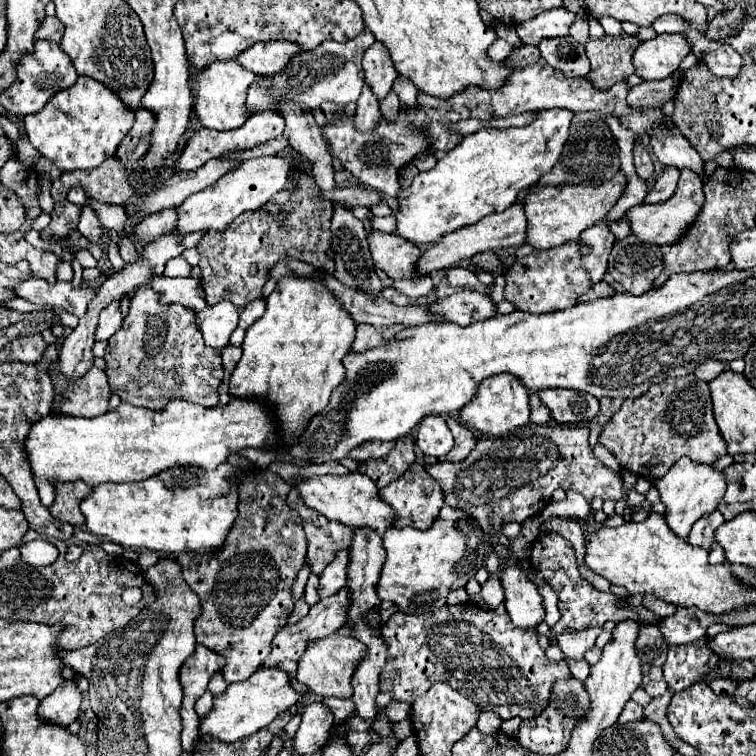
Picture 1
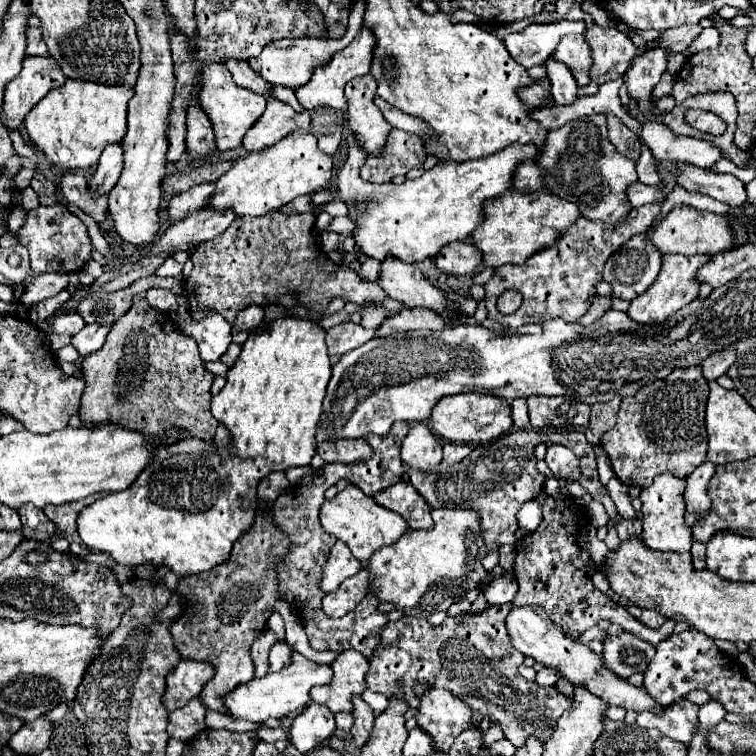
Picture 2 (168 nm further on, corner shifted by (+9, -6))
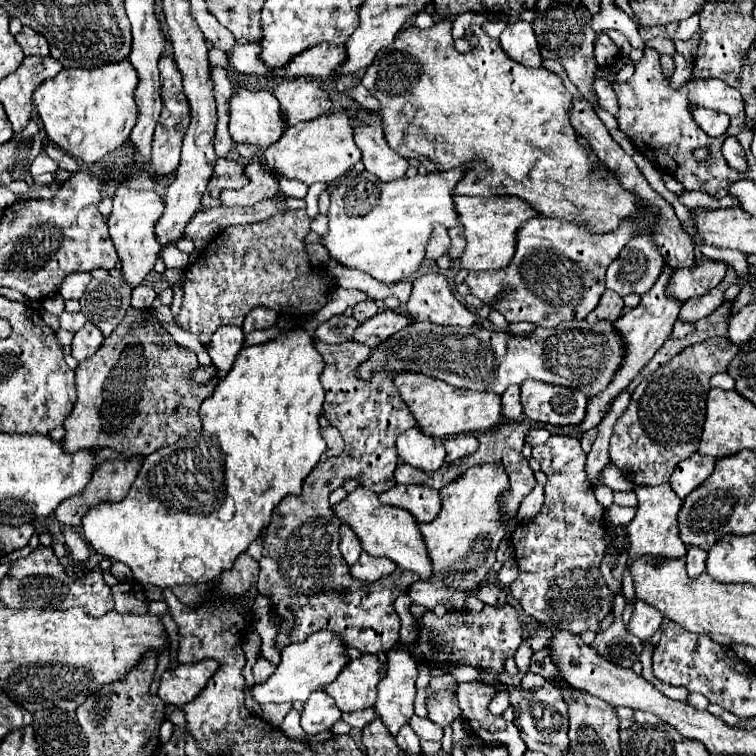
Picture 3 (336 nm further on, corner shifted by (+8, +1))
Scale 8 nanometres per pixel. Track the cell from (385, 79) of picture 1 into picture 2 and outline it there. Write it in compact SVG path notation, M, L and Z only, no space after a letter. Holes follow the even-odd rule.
M372 75L356 77L346 83L346 125L352 131L358 147L366 155L380 155L392 125L382 117L380 109L374 105L376 81Z

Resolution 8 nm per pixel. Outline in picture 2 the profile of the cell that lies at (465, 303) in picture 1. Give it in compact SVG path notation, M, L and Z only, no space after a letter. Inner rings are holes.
M402 309L398 313L388 315L386 323L382 323L376 329L376 337L388 337L394 333L406 333L414 329L442 331L444 327L444 319L430 309Z

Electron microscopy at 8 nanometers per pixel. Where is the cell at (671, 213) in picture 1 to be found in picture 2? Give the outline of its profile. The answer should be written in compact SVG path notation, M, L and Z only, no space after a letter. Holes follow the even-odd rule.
M688 205L674 207L668 217L654 229L648 229L650 241L664 253L682 253L682 255L716 255L720 251L734 249L738 243L734 239L732 227L726 215L716 215L710 211L700 211Z

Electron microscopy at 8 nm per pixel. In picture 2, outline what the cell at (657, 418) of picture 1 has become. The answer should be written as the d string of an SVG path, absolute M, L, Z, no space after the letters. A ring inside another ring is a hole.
M700 363L676 369L666 379L656 379L654 383L648 383L638 391L638 395L632 395L630 399L622 399L618 421L616 425L602 435L602 449L610 457L612 469L616 477L630 487L648 487L656 475L660 473L672 473L674 477L688 477L698 465L706 461L706 429L704 429L704 407L708 399L708 381L702 375Z

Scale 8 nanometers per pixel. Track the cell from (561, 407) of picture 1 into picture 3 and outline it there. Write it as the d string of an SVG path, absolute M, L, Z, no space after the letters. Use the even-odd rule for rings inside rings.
M527 380L527 384L521 386L521 404L529 420L553 426L573 426L585 418L587 396L573 388Z

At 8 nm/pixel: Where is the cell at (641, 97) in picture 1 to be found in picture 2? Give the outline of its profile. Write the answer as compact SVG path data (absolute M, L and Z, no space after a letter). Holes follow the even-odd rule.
M666 71L666 73L662 75L662 79L660 79L660 83L654 87L654 99L660 99L660 97L670 95L672 85L674 85L674 77L672 77L672 75Z

